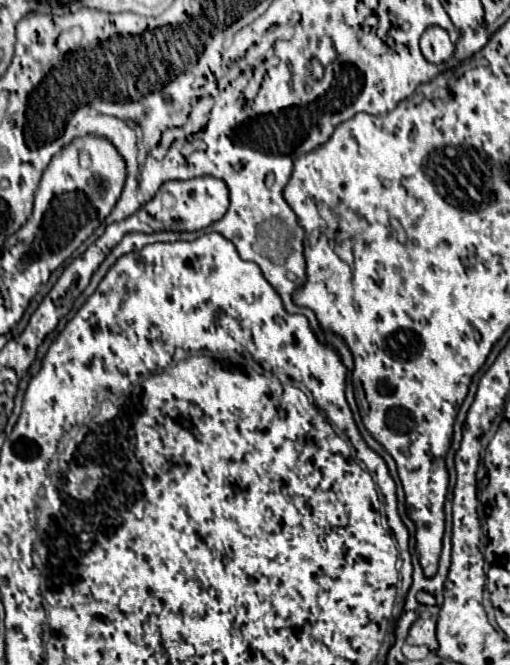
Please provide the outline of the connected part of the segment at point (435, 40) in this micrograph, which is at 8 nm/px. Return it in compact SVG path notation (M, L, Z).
M432 25L432 27L428 27L422 33L422 37L420 37L420 49L422 49L422 55L430 63L442 63L442 61L446 61L446 59L452 57L454 43L450 41L446 29L442 29L438 25Z

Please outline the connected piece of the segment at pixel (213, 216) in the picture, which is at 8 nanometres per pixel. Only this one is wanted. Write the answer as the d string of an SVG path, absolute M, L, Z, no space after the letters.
M196 177L188 181L166 181L160 191L148 201L138 215L146 223L148 233L154 231L198 231L222 219L228 209L228 187L216 177Z

